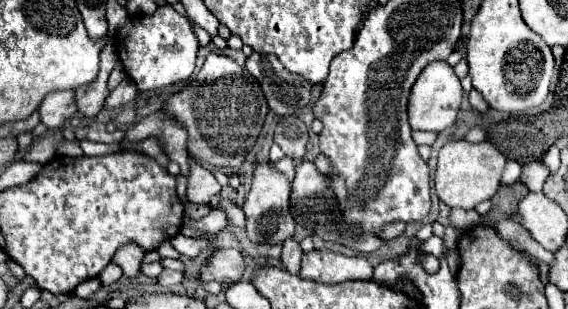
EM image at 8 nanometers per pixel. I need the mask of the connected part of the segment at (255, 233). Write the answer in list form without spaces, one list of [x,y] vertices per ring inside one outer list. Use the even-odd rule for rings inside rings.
[[[269,160],[255,162],[251,190],[243,204],[243,210],[247,216],[247,232],[253,242],[281,244],[293,236],[295,220],[291,218],[291,212],[289,212],[289,196],[291,196],[291,182],[287,180],[287,176],[283,172],[275,170]]]

